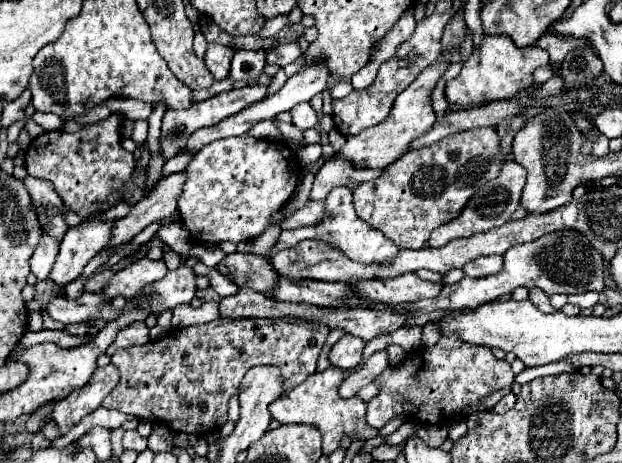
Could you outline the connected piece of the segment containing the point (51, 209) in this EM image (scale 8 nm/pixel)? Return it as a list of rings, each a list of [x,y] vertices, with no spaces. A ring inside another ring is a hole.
[[[26,177],[24,185],[30,193],[30,199],[36,209],[40,227],[44,229],[44,235],[56,237],[56,241],[60,243],[64,239],[64,233],[68,231],[68,225],[64,221],[64,213],[66,213],[64,201],[60,199],[60,195],[56,193],[50,181]]]

